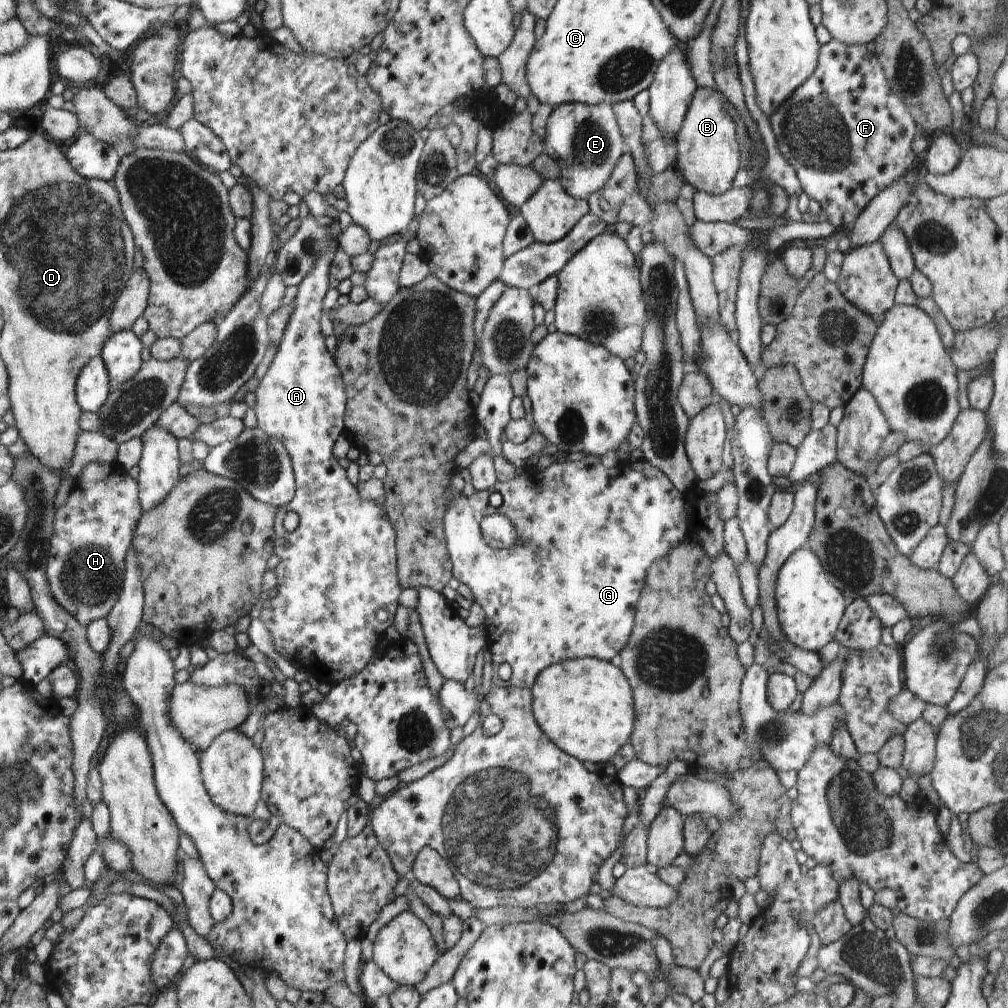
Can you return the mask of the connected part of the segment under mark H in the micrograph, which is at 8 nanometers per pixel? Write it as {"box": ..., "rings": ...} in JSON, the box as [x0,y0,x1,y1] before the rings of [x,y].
{"box":[46,461,142,627],"rings":[[[90,461],[82,470],[68,498],[55,510],[53,535],[49,546],[46,578],[54,600],[69,612],[78,624],[87,627],[96,619],[105,619],[116,604],[123,587],[125,556],[134,541],[136,525],[142,508],[138,504],[138,484],[117,462],[94,463]]]}

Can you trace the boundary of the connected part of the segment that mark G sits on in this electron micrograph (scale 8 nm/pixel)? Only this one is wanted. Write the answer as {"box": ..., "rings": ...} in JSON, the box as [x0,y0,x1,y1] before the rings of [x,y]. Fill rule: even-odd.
{"box":[443,455,688,689],"rings":[[[586,455],[580,461],[554,463],[544,470],[536,470],[534,467],[524,469],[526,470],[522,474],[518,474],[511,480],[496,481],[492,487],[476,491],[470,496],[462,493],[457,500],[449,502],[443,516],[443,529],[450,560],[453,564],[453,576],[458,582],[468,585],[473,594],[473,601],[478,602],[484,609],[485,620],[482,625],[485,627],[487,647],[492,655],[492,668],[496,672],[500,664],[506,662],[506,664],[510,664],[512,669],[512,675],[507,682],[504,682],[495,673],[491,678],[493,684],[497,687],[510,686],[530,689],[540,672],[548,665],[564,659],[592,657],[603,661],[617,661],[614,660],[614,656],[626,646],[634,624],[636,602],[638,602],[638,594],[643,589],[647,570],[657,560],[664,558],[671,548],[678,547],[686,538],[688,523],[684,494],[676,490],[668,477],[660,469],[648,463],[646,459],[640,459],[635,463],[631,460],[621,461],[616,467],[609,469],[602,465],[598,456]],[[493,492],[498,492],[503,498],[502,504],[496,508],[488,503],[488,497]],[[495,512],[507,516],[518,533],[518,542],[512,548],[493,549],[484,542],[479,521]]]}

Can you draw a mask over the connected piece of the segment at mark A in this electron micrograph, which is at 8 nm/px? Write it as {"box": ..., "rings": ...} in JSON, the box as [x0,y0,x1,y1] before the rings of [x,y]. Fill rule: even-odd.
{"box":[253,241,402,686],"rings":[[[332,241],[328,250],[319,254],[319,257],[314,261],[312,270],[304,276],[304,278],[298,284],[298,293],[293,300],[293,311],[290,315],[288,324],[284,329],[283,337],[279,342],[275,358],[265,372],[265,375],[260,379],[260,382],[256,384],[254,388],[254,394],[256,396],[256,402],[253,406],[257,418],[257,427],[260,427],[264,432],[267,432],[270,436],[278,438],[282,441],[284,448],[289,452],[291,463],[293,466],[295,476],[295,495],[293,499],[288,502],[286,506],[280,507],[277,510],[275,521],[274,521],[274,541],[273,541],[273,554],[277,554],[280,557],[280,563],[274,569],[277,576],[277,596],[269,599],[263,604],[263,610],[260,613],[259,619],[266,625],[266,628],[270,631],[274,648],[280,656],[290,656],[292,662],[296,663],[299,669],[304,669],[309,675],[314,676],[320,683],[328,683],[334,686],[343,680],[348,680],[358,674],[367,664],[374,660],[376,657],[376,650],[378,644],[383,638],[384,632],[388,627],[391,627],[394,622],[394,614],[396,608],[398,608],[398,596],[402,592],[402,589],[398,582],[397,577],[397,550],[396,550],[396,535],[395,530],[392,528],[392,523],[389,521],[388,515],[386,514],[383,506],[369,500],[362,500],[360,498],[358,489],[355,485],[350,484],[346,471],[340,467],[338,460],[332,455],[332,448],[334,442],[340,434],[343,434],[344,430],[344,417],[347,403],[347,396],[345,393],[344,383],[342,375],[338,366],[336,366],[333,356],[326,349],[324,344],[325,336],[322,335],[320,329],[320,316],[322,312],[322,300],[324,295],[329,290],[329,268],[332,259],[335,255],[335,250],[338,248],[337,244]],[[286,512],[296,512],[299,516],[298,527],[290,532],[284,529],[282,522]]]}

